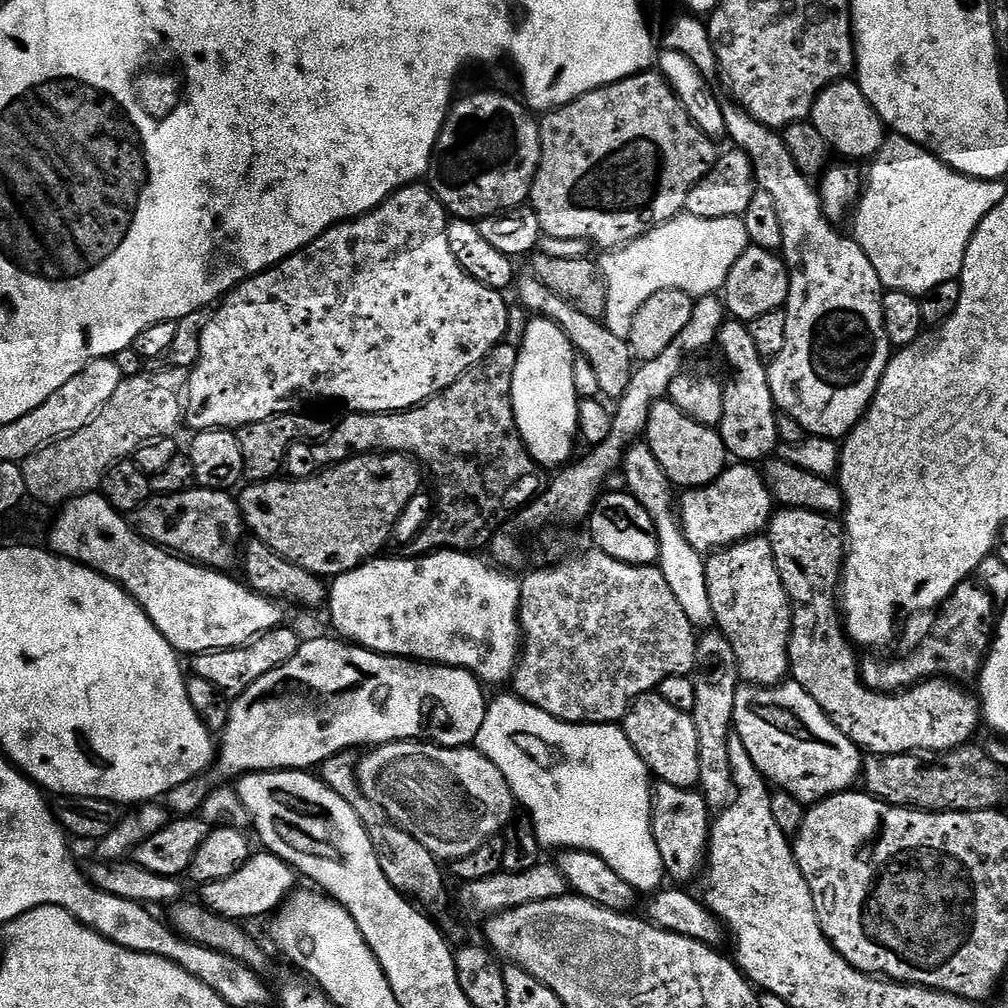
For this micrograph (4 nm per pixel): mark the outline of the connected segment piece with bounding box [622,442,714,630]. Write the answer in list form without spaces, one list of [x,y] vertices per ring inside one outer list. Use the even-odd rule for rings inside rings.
[[[637,442],[624,453],[622,473],[626,490],[635,500],[640,503],[642,510],[650,514],[650,518],[656,527],[658,534],[658,550],[660,558],[658,567],[661,574],[670,585],[670,590],[674,590],[674,598],[678,598],[678,606],[686,613],[686,618],[690,618],[693,628],[697,630],[708,630],[713,627],[712,607],[710,606],[710,594],[706,586],[706,560],[701,553],[686,542],[684,532],[680,528],[677,509],[674,507],[674,485],[666,478],[662,466],[658,466],[658,460],[650,450],[646,442]]]

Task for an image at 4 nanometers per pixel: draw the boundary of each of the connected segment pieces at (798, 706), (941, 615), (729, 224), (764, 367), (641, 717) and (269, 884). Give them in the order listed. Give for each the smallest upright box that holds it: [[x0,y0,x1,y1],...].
[[732,682,861,806],[860,578,998,693],[598,214,749,340],[718,319,781,462],[622,694,699,790],[199,850,298,920]]

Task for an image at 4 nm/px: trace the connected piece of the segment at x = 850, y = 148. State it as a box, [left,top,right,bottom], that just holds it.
[810,78,886,162]

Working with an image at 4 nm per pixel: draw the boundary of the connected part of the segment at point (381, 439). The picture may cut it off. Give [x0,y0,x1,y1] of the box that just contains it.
[312,342,542,556]

